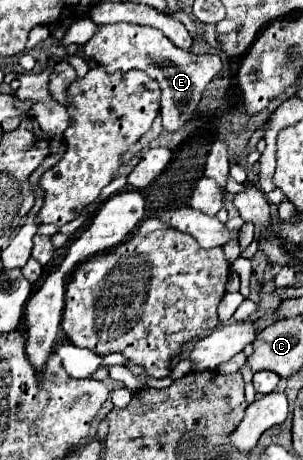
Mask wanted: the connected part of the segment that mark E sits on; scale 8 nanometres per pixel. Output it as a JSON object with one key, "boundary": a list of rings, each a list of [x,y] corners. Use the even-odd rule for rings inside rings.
{"boundary":[[[105,24],[99,26],[95,36],[81,46],[81,50],[93,58],[97,64],[105,66],[109,72],[117,70],[131,70],[135,66],[137,70],[143,70],[147,76],[155,78],[161,86],[161,116],[163,116],[163,128],[169,132],[177,132],[187,120],[195,116],[199,98],[207,84],[215,78],[215,74],[221,70],[223,62],[217,54],[193,54],[189,50],[183,50],[175,46],[161,30],[151,26],[139,26],[139,24]]]}

